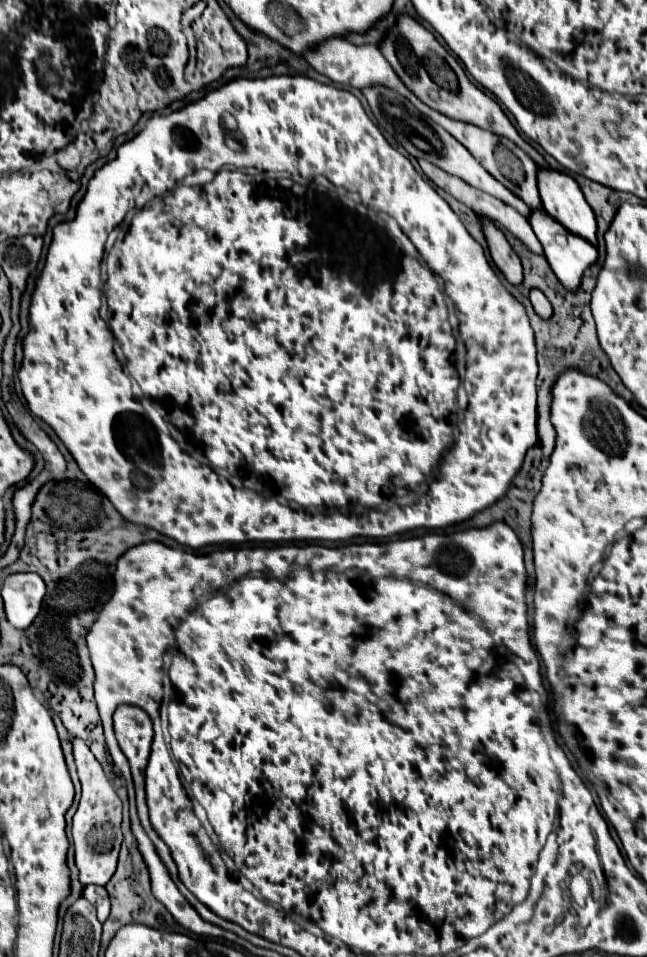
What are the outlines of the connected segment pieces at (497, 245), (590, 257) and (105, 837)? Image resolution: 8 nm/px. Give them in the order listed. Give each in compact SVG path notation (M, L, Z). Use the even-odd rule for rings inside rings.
M479 216L479 220L481 220L481 228L483 228L483 234L487 238L489 252L491 252L491 258L493 258L495 266L505 274L505 278L511 284L519 286L523 282L523 268L521 268L519 256L509 246L505 234L489 218Z
M531 210L529 214L529 224L535 232L535 236L539 238L539 242L543 244L543 252L545 258L549 260L553 272L557 274L557 278L561 280L561 284L567 290L577 290L583 272L597 260L597 248L591 242L585 242L585 238L569 232L565 226L561 226L555 218L551 218L545 210Z
M79 738L73 740L73 756L83 786L81 802L73 816L73 844L75 844L75 864L79 870L79 882L85 888L87 884L107 884L115 872L119 846L123 841L121 800L117 798L113 784L105 776L101 764L97 764L91 750Z

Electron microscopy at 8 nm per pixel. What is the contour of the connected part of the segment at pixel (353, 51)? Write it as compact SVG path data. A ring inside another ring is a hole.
M329 38L329 42L323 42L323 46L317 46L317 50L309 50L309 54L305 54L305 60L319 74L331 78L337 84L351 84L353 88L365 88L365 86L381 84L381 86L387 86L387 88L399 92L401 96L409 98L415 106L421 106L419 98L401 82L401 78L391 70L391 64L385 60L381 50L377 46L373 46L373 44L355 46L345 38Z

